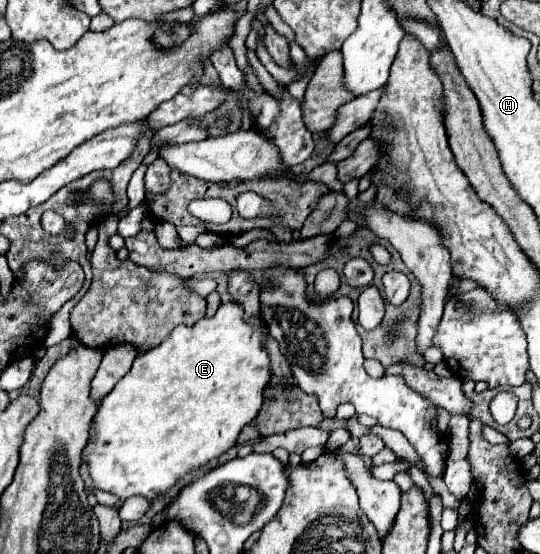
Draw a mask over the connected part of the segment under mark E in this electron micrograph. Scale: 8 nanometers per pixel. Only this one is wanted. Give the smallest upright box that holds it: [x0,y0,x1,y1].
[83,303,271,501]

